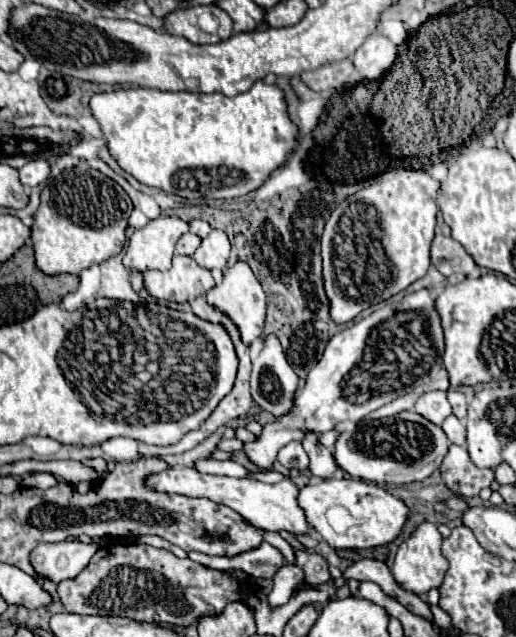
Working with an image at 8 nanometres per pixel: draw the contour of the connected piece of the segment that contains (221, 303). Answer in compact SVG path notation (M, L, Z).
M238 260L236 264L228 266L224 270L224 278L220 284L216 284L210 292L208 292L208 304L224 310L240 328L242 334L242 342L244 344L252 344L256 338L260 338L260 334L264 332L264 316L266 316L266 296L264 290L260 286L260 282L256 280L256 276L252 274L250 266L242 260Z

